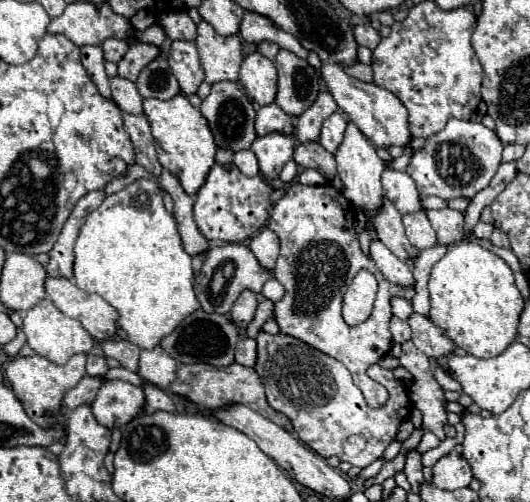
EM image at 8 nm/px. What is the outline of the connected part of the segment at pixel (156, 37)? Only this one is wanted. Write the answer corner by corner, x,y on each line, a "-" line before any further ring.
153,24
153,26
149,26
147,30
143,30
143,32
133,32
133,36
137,38
137,40
141,40
141,42
147,42
147,44
155,44
155,46
161,46
163,42
165,42
165,32
163,32
163,28
161,28
161,24

